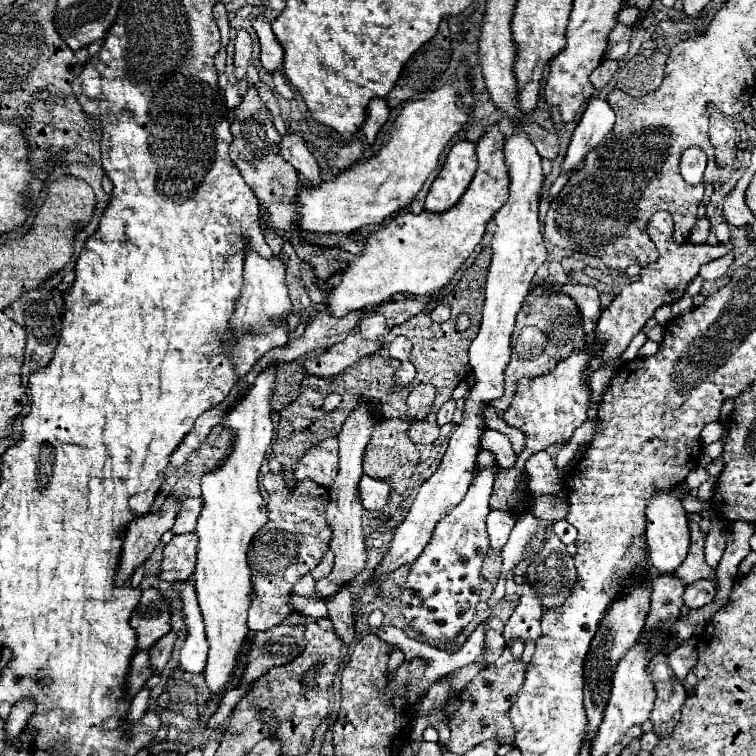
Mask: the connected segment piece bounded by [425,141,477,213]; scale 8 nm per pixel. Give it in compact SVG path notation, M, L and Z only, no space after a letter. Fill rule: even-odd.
M471 141L455 143L447 155L443 169L439 171L437 179L433 181L427 193L425 211L443 213L451 209L469 187L475 175L475 169L477 169L475 143Z

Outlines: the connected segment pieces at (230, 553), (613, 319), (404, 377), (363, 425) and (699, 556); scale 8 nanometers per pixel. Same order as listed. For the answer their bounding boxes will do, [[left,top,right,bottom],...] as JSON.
[[193,367,277,699],[595,211,733,361],[395,361,415,385],[315,405,375,595],[679,523,715,583]]

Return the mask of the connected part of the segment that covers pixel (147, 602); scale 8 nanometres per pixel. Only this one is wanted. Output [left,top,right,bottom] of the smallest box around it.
[131,587,171,649]

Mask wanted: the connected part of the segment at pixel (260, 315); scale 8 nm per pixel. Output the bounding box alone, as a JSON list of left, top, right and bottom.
[229,251,291,377]

